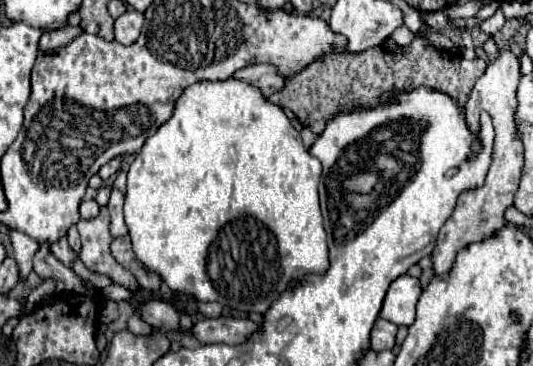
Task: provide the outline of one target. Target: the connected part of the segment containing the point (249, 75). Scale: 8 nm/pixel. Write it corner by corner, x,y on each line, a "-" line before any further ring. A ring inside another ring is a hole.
247,65
247,67
239,69
233,77
245,79
245,81
257,85
265,93
265,97
279,93
285,87
285,81
287,81
287,77
279,75
277,67
273,67
273,65

